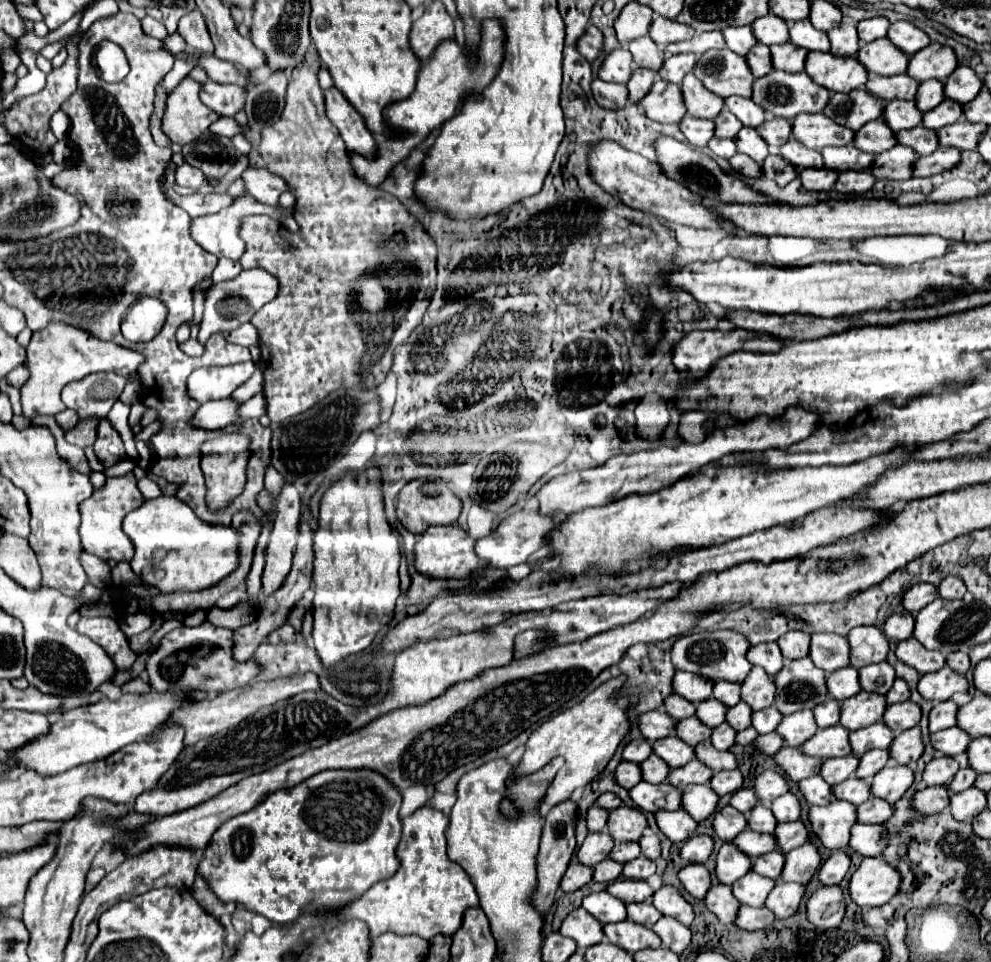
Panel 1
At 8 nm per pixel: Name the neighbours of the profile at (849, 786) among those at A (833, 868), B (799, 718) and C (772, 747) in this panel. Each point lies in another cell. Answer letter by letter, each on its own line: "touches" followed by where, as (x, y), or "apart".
A: apart
B: apart
C: apart

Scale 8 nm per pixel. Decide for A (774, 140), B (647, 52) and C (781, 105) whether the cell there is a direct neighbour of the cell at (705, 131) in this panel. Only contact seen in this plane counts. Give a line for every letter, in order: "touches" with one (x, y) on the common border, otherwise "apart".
A: apart
B: apart
C: apart

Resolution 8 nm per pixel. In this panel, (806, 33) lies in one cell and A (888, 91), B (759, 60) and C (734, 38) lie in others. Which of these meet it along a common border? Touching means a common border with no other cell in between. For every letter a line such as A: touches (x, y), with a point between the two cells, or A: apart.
A: apart
B: apart
C: apart

